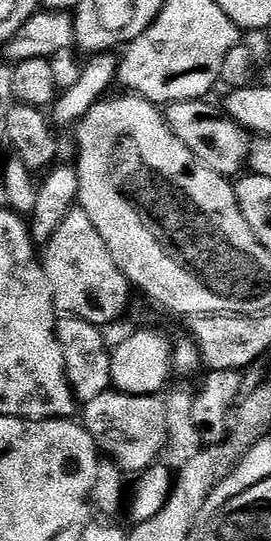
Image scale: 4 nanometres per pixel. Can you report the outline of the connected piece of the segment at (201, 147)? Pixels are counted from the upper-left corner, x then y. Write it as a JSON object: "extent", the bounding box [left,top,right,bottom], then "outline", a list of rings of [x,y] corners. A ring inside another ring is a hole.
{"extent":[164,98,251,179],"outline":[[[206,98],[180,100],[171,102],[165,107],[164,117],[167,126],[178,137],[180,144],[184,144],[184,148],[191,150],[205,166],[212,168],[212,172],[233,179],[241,175],[247,165],[251,141],[247,131],[219,107],[218,110]]]}

